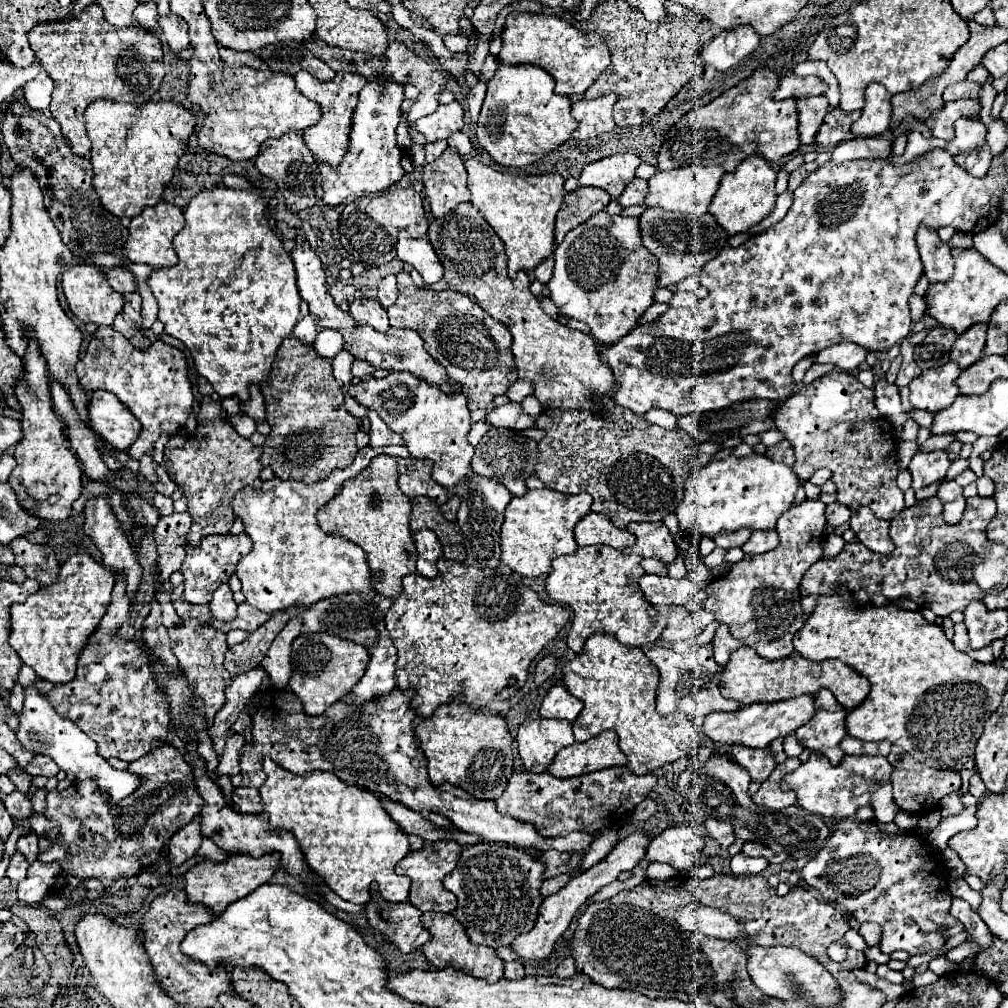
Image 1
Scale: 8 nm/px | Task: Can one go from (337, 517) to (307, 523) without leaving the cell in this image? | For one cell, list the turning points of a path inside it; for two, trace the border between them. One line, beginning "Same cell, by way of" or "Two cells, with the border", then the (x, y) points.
Two cells, with the border (341, 537), (329, 535), (326, 531), (323, 531), (317, 519), (317, 511), (321, 507), (328, 505), (328, 502), (335, 498)

